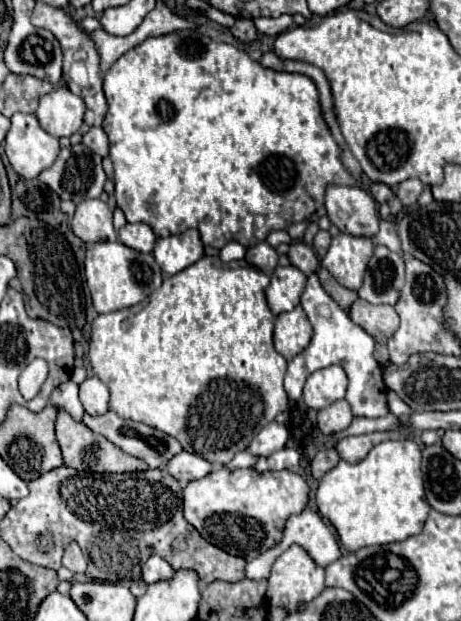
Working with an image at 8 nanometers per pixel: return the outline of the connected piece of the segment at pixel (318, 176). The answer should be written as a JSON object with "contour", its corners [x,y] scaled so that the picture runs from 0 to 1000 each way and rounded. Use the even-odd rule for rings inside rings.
{"contour":[[[373,52],[338,61],[312,64],[304,74],[265,87],[226,122],[226,151],[234,164],[234,180],[226,190],[226,213],[239,225],[239,258],[247,264],[247,300],[252,325],[265,335],[278,357],[317,357],[343,380],[369,380],[425,367],[447,396],[482,399],[495,386],[512,386],[525,396],[542,399],[547,393],[573,390],[577,380],[594,370],[625,370],[629,361],[655,357],[677,348],[694,332],[703,332],[703,309],[711,296],[772,300],[772,287],[751,274],[738,251],[742,242],[720,222],[716,206],[698,190],[698,174],[690,164],[685,135],[659,119],[625,119],[564,106],[529,81],[464,68],[451,58],[425,52]]]}

